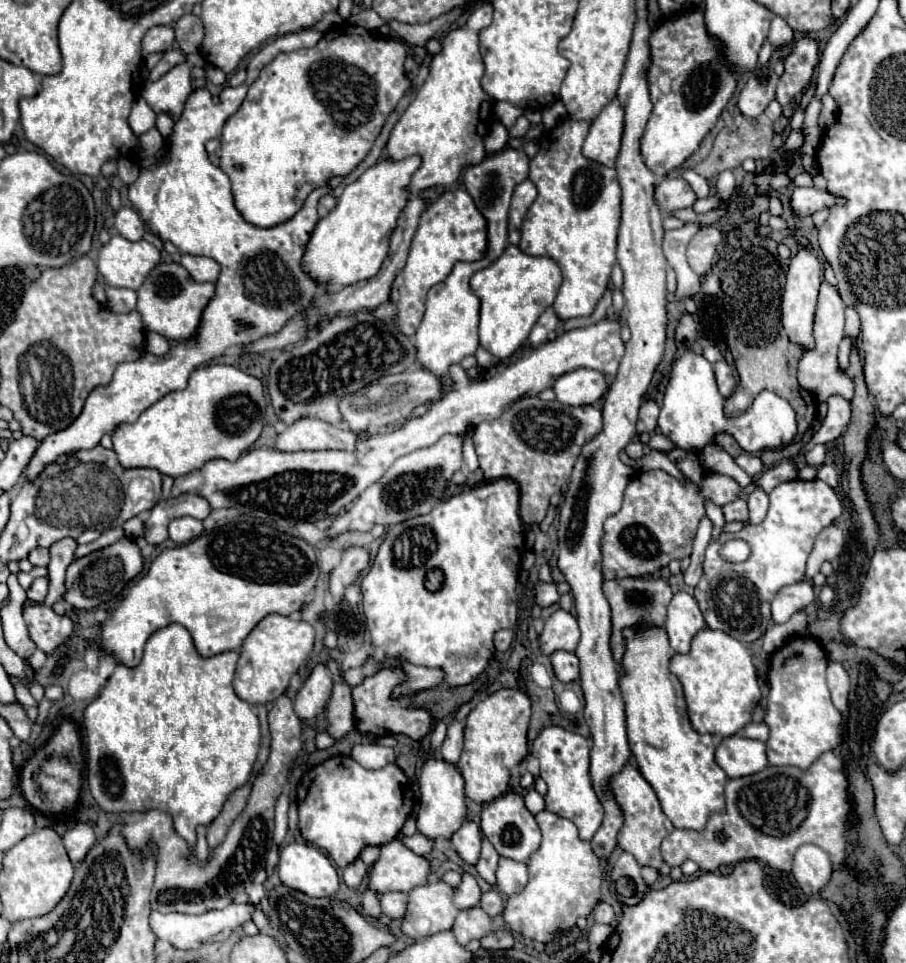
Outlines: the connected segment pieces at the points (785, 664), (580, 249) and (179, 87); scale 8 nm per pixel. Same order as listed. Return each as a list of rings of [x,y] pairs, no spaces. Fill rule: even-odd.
[[[795,638],[791,640],[783,650],[783,654],[777,656],[777,652],[771,656],[771,668],[769,668],[769,706],[765,714],[765,722],[769,724],[769,740],[767,740],[767,758],[773,766],[797,766],[801,770],[807,770],[819,754],[833,750],[841,742],[841,714],[833,706],[827,682],[825,682],[825,666],[827,656],[817,640],[811,638]]]
[[[565,118],[547,134],[549,144],[543,146],[547,156],[535,156],[529,164],[528,178],[537,186],[537,198],[523,220],[519,248],[531,256],[551,256],[559,264],[563,284],[553,308],[561,320],[589,316],[595,310],[615,264],[621,188],[615,168],[581,154],[589,126],[589,120]]]
[[[179,64],[173,70],[169,70],[163,78],[157,82],[147,82],[143,90],[143,98],[151,106],[155,114],[169,114],[171,118],[177,118],[183,110],[185,98],[191,94],[191,68],[189,64]]]

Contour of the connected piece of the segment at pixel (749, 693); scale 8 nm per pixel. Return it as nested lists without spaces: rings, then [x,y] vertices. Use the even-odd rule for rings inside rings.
[[[699,630],[691,640],[691,650],[671,658],[669,670],[683,684],[687,712],[699,734],[719,734],[727,738],[741,732],[761,700],[757,672],[747,646],[723,630]]]

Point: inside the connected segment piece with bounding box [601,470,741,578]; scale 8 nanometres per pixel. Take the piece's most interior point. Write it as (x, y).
(657, 522)

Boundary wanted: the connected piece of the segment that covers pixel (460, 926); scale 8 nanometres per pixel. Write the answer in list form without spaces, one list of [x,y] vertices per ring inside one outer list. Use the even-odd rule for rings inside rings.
[[[479,906],[461,910],[453,924],[453,934],[455,934],[457,942],[463,946],[473,938],[487,936],[489,932],[491,932],[491,918]]]

